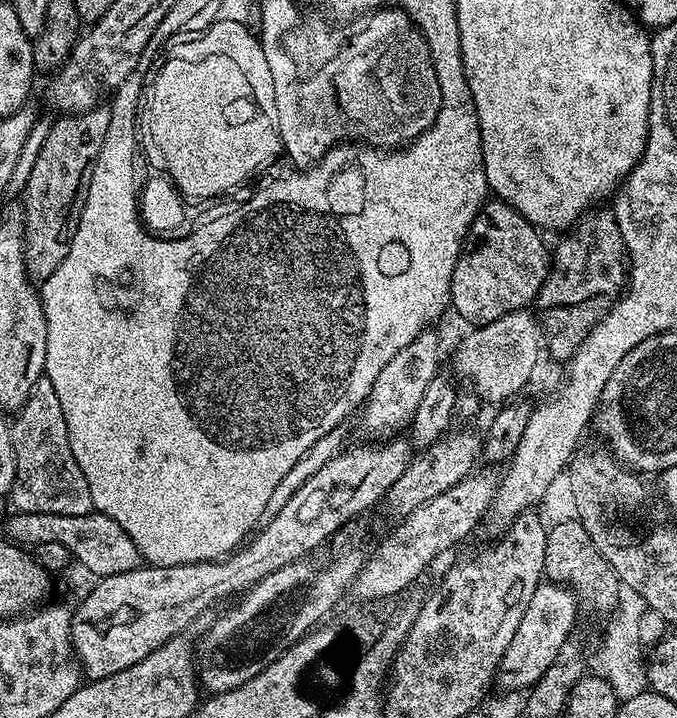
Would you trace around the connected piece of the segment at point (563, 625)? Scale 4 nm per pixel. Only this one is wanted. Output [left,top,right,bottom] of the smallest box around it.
[498,582,578,690]

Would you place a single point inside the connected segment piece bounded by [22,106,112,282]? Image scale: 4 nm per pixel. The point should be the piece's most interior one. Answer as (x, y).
(54, 194)

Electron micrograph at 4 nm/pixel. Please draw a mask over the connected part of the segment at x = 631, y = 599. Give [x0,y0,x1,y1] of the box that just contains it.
[588,594,655,701]

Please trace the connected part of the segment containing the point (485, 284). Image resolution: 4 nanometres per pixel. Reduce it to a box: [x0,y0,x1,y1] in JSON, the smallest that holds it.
[451,198,550,326]

